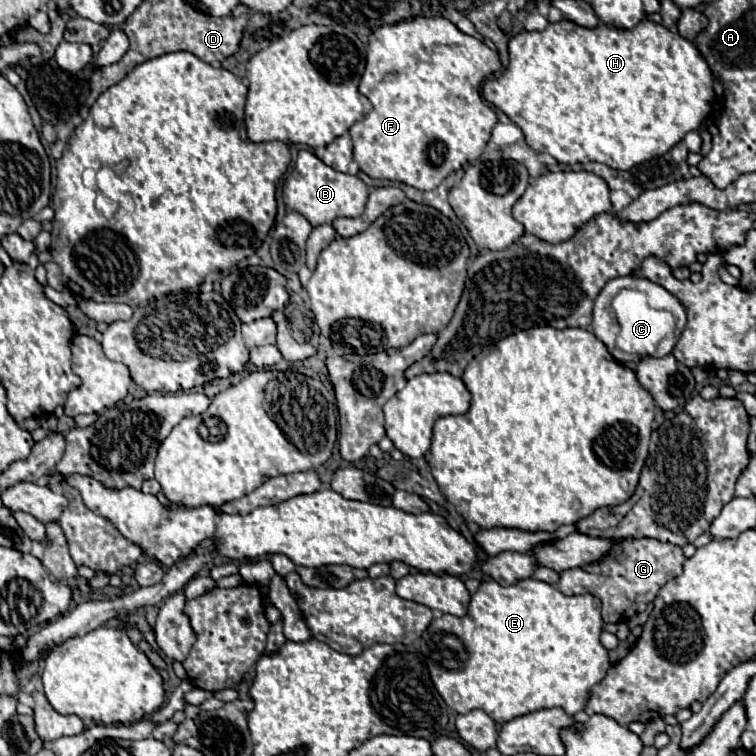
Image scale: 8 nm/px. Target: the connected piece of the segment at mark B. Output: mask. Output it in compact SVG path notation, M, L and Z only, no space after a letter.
M309 150L299 152L295 168L283 184L285 206L303 214L311 222L311 226L331 224L339 216L347 216L347 218L361 216L365 210L367 194L369 194L369 188L365 186L365 182L361 178L329 168Z

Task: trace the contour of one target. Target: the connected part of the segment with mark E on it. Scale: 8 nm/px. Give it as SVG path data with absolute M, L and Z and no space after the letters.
M493 578L483 580L471 596L467 614L455 618L443 614L433 618L421 634L419 650L425 656L431 680L445 704L457 714L475 708L485 710L497 724L509 722L521 714L559 706L569 716L581 712L589 700L591 688L605 678L609 668L609 652L599 642L603 630L601 600L591 594L565 596L555 586L525 578L511 586L499 586Z

